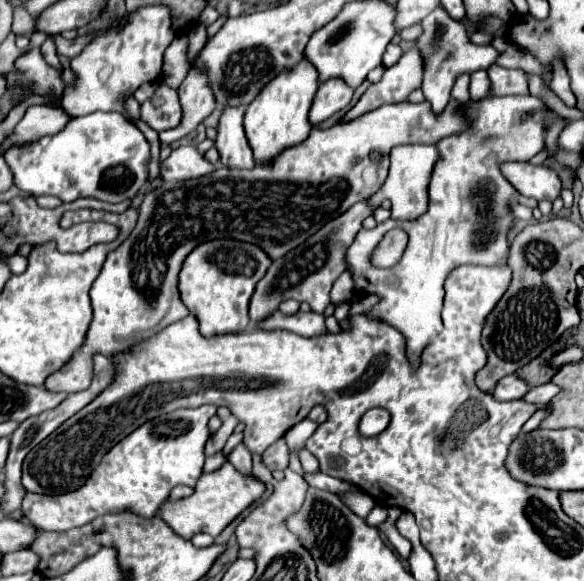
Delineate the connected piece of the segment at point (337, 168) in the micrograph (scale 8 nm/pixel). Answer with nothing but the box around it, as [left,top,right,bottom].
[44,100,472,394]

